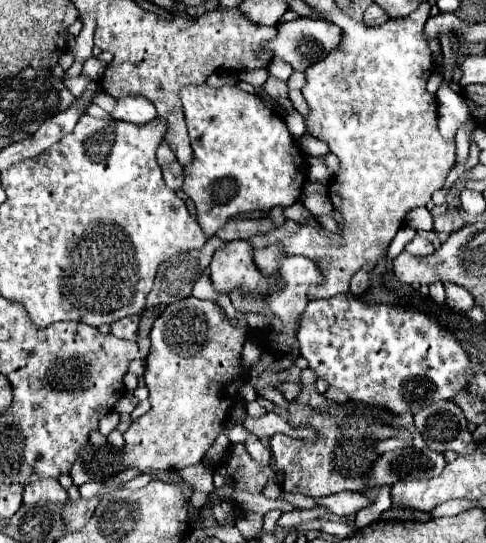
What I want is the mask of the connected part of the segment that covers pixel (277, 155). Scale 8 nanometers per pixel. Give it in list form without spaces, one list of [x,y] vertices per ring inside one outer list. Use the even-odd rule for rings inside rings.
[[[189,85],[181,89],[181,103],[193,149],[193,161],[185,165],[183,191],[189,199],[193,199],[197,223],[207,237],[213,237],[217,229],[241,213],[291,207],[299,201],[307,181],[307,157],[289,133],[283,117],[267,109],[257,95],[249,95],[237,85],[223,85],[219,89],[209,85]]]

